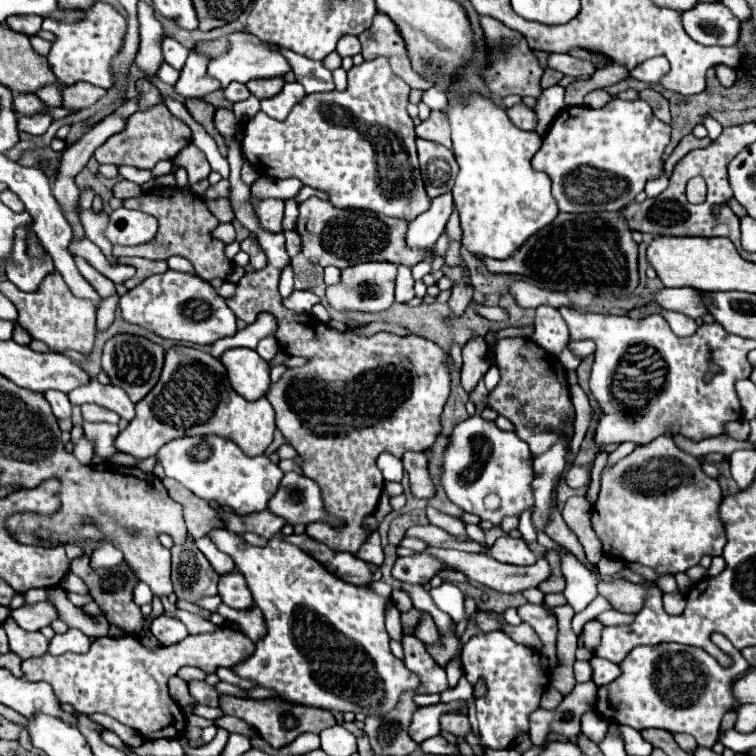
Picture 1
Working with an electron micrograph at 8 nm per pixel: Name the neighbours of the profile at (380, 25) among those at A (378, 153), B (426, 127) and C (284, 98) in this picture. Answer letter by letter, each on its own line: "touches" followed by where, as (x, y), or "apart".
A: touches (391, 69)
B: apart
C: apart

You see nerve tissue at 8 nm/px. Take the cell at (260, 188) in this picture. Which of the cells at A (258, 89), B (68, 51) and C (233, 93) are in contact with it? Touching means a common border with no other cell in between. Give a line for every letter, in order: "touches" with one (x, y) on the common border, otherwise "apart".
A: apart
B: apart
C: apart

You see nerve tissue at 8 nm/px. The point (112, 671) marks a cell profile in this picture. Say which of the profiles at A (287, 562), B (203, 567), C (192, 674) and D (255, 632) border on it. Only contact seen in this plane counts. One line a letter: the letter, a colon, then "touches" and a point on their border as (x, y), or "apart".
A: touches (246, 658)
B: apart
C: touches (192, 666)
D: touches (247, 636)

